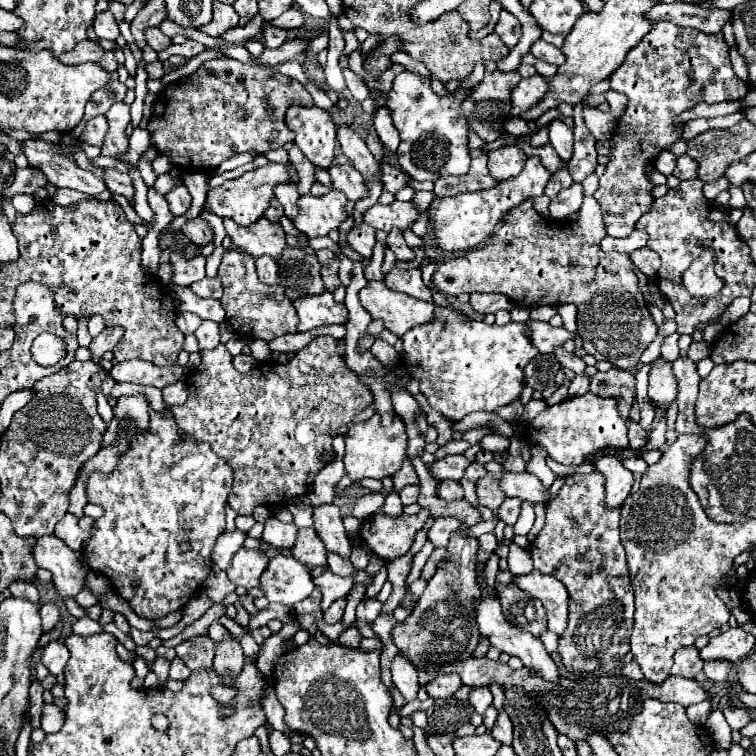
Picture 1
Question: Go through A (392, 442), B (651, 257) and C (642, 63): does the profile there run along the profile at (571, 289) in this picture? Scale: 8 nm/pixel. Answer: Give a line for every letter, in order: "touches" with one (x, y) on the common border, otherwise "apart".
A: apart
B: touches (631, 261)
C: touches (600, 210)

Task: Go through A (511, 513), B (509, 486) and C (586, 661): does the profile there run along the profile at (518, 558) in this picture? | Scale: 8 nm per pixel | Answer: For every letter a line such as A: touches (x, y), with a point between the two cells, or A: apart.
A: apart
B: apart
C: touches (531, 558)

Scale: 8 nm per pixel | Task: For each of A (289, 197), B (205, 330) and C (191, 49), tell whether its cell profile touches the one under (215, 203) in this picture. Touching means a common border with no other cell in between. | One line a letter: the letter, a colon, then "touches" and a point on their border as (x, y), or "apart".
A: touches (277, 185)
B: apart
C: apart

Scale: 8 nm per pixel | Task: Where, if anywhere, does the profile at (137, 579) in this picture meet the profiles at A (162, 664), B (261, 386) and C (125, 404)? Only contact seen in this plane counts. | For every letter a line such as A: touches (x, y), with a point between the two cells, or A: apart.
A: apart
B: touches (209, 445)
C: touches (134, 424)

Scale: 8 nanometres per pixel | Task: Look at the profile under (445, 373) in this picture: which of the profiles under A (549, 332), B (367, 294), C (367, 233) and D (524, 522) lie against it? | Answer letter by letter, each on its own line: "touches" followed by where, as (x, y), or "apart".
A: touches (529, 339)
B: touches (422, 323)
C: apart
D: apart

